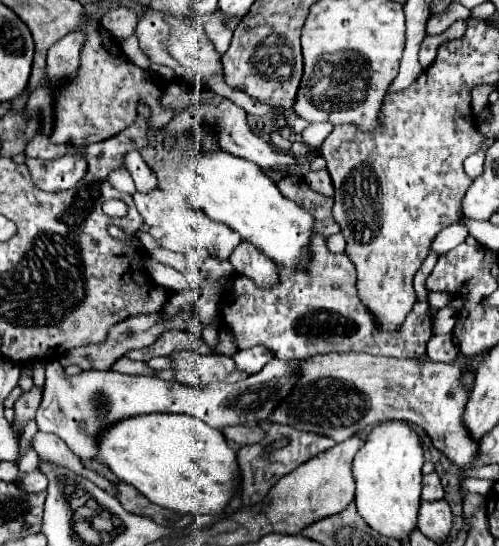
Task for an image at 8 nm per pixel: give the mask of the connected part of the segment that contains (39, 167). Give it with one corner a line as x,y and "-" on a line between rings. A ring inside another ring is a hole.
63,156
59,160
25,158
33,186
45,192
61,192
75,186
85,176
85,160
81,156

